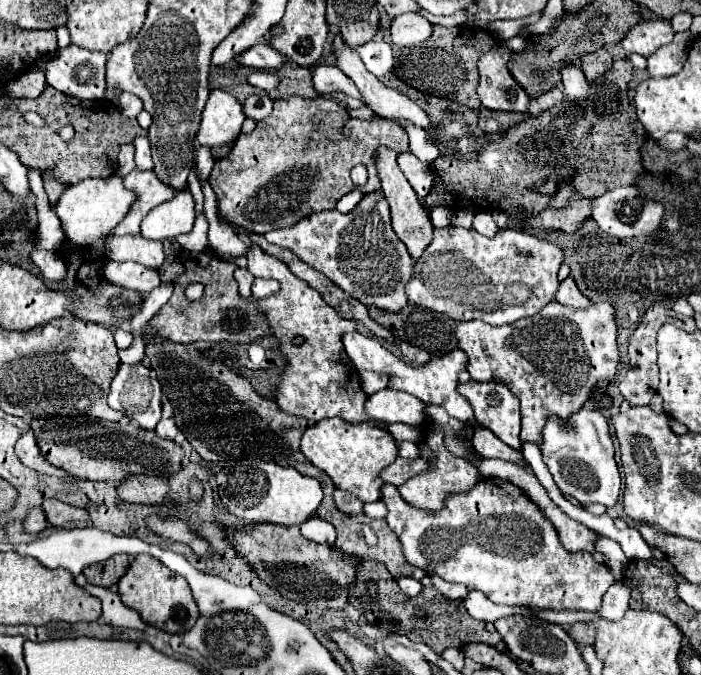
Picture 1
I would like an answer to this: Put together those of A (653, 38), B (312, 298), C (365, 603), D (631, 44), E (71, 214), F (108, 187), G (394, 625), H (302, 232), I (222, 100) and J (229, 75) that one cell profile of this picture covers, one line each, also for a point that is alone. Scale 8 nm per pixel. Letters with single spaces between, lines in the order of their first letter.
A D
B
C G
E F
H
I
J

